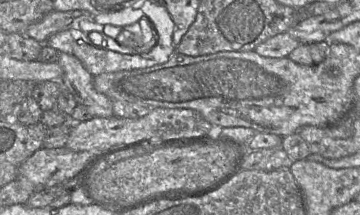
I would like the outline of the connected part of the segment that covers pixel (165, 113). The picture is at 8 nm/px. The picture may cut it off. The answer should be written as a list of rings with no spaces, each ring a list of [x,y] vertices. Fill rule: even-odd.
[[[153,108],[150,112],[137,119],[120,118],[115,115],[111,117],[93,117],[87,121],[71,124],[70,134],[65,147],[71,151],[90,151],[93,154],[100,154],[108,150],[115,150],[119,147],[136,145],[144,141],[192,141],[203,139],[212,129],[212,125],[206,121],[198,112],[182,108]]]

